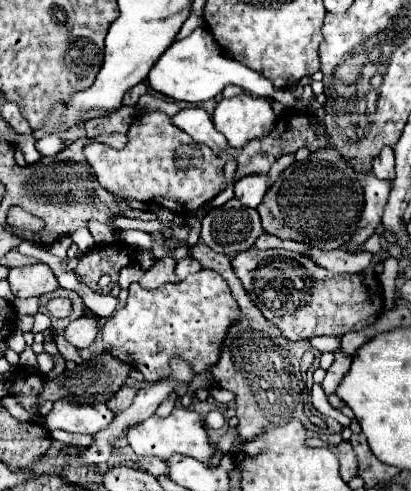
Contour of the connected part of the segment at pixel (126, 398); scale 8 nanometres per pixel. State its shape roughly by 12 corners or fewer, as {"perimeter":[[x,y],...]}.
{"perimeter":[[122,386],[106,402],[114,414],[132,404],[136,388]]}

